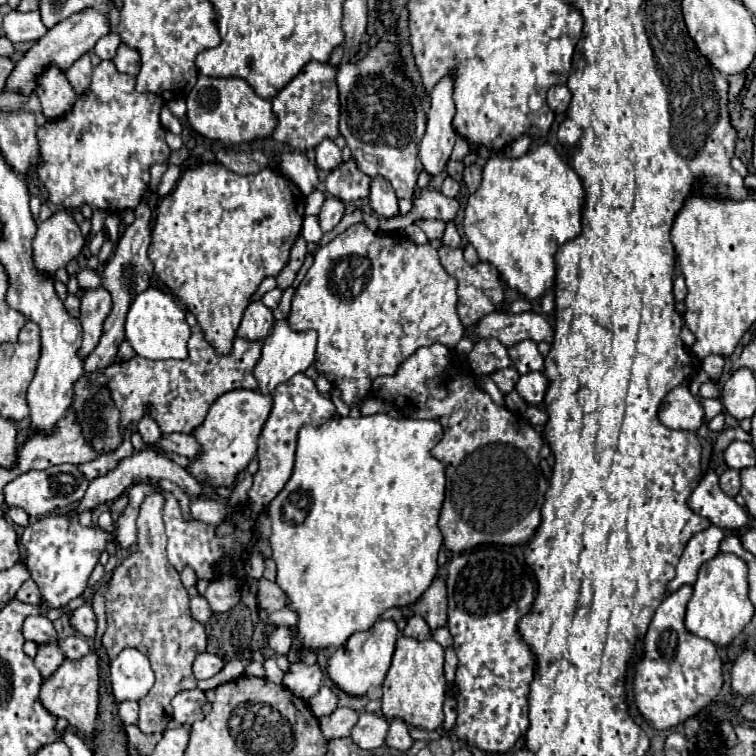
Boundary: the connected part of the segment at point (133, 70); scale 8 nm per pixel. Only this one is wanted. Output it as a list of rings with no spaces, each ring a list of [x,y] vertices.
[[[120,43],[116,57],[112,61],[120,73],[138,75],[138,71],[140,71],[140,55],[136,49],[130,49],[126,43]]]

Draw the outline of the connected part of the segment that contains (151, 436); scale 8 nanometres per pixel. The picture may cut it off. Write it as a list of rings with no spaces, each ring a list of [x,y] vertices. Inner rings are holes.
[[[148,415],[140,419],[140,423],[138,423],[138,433],[142,435],[142,441],[144,441],[144,443],[152,443],[152,445],[156,445],[156,443],[160,441],[160,437],[162,437],[162,431],[158,429],[156,421],[154,421],[152,417],[148,417]]]

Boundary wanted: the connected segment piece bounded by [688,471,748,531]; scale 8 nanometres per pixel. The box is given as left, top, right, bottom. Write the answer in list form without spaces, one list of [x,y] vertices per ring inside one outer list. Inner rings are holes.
[[[708,471],[692,491],[688,505],[694,513],[710,519],[724,531],[738,531],[748,525],[748,513],[718,487],[718,475]]]

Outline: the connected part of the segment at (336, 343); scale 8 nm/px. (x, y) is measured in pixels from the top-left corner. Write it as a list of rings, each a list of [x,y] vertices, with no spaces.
[[[356,223],[356,225],[348,227],[344,233],[340,233],[338,237],[334,237],[328,245],[324,245],[324,247],[318,249],[318,253],[314,255],[312,267],[308,269],[306,277],[302,279],[302,283],[298,285],[298,289],[296,289],[296,293],[294,293],[292,311],[290,311],[290,315],[288,315],[288,323],[290,323],[290,327],[292,327],[294,331],[308,331],[308,329],[318,331],[316,369],[322,371],[332,385],[338,385],[338,389],[342,391],[342,399],[352,407],[354,403],[358,403],[360,399],[364,399],[364,397],[370,393],[370,385],[372,385],[372,381],[374,381],[376,377],[380,377],[380,375],[392,375],[392,373],[396,371],[396,367],[398,367],[404,359],[408,359],[410,355],[414,355],[420,347],[434,345],[436,341],[442,343],[442,345],[446,345],[448,349],[454,349],[454,347],[458,345],[458,341],[464,337],[464,327],[462,327],[462,323],[460,323],[460,319],[458,319],[458,315],[456,315],[456,301],[458,301],[458,297],[456,297],[456,287],[458,287],[456,279],[450,277],[450,275],[444,271],[444,267],[442,267],[440,261],[438,261],[438,251],[432,249],[430,245],[416,245],[416,243],[412,243],[412,241],[406,239],[406,237],[402,237],[402,241],[400,241],[400,239],[396,239],[396,237],[378,235],[378,233],[372,233],[366,225]]]

